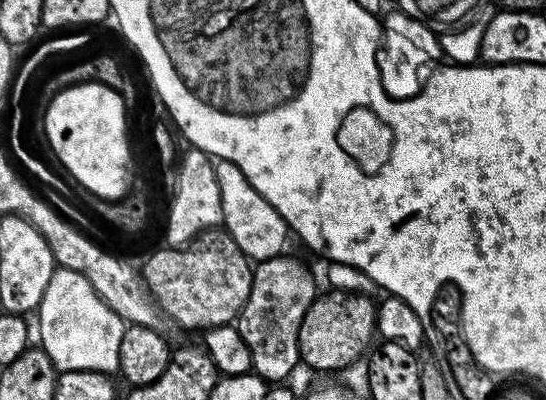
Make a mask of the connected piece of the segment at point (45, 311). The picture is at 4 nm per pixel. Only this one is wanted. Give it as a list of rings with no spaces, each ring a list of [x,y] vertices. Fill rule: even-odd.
[[[55,267],[52,278],[46,287],[44,298],[38,303],[38,332],[42,335],[41,351],[46,353],[55,369],[62,372],[118,372],[120,358],[120,338],[127,330],[123,320],[111,310],[94,292],[94,287],[78,272]]]

